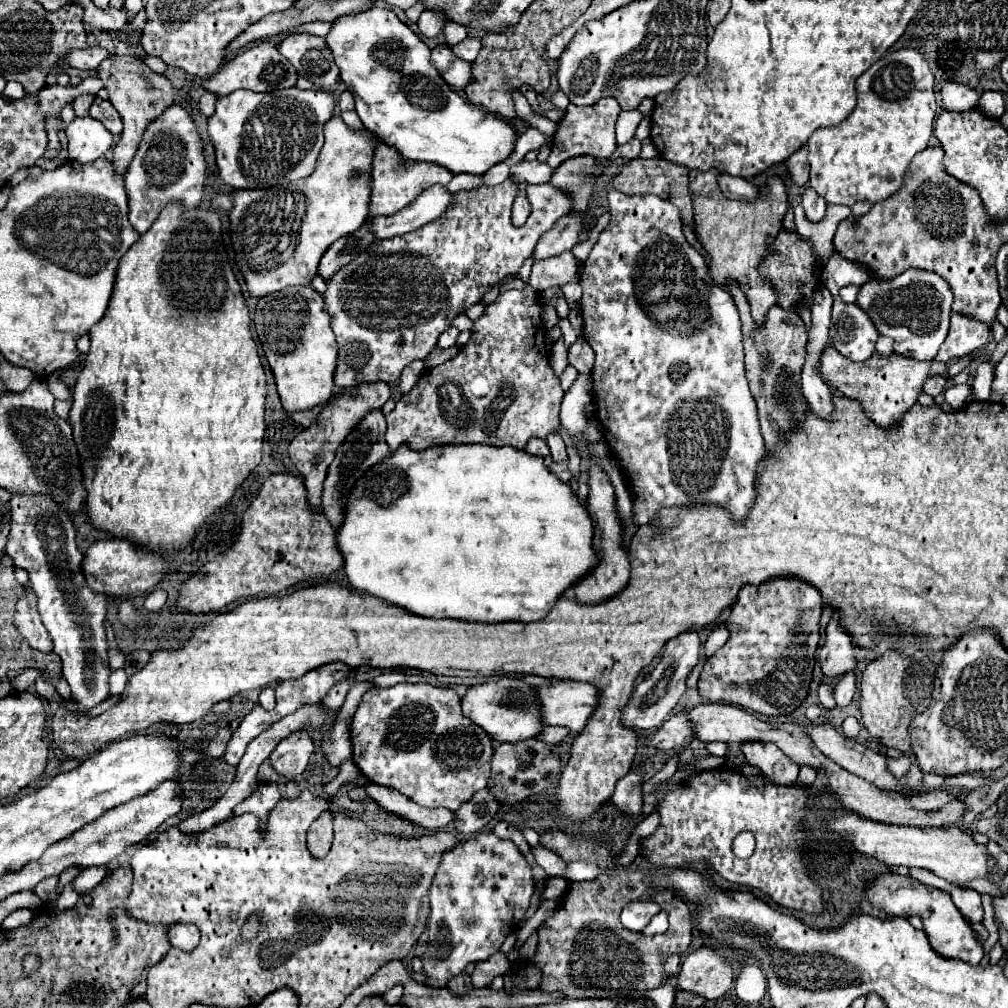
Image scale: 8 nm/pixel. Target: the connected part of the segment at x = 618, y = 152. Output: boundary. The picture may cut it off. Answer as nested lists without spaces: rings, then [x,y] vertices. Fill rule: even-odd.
[[[633,137],[629,143],[619,145],[619,147],[615,149],[615,155],[611,155],[611,159],[615,159],[615,157],[627,157],[627,159],[635,159],[635,157],[639,157],[639,151],[641,151],[641,141],[639,141],[637,137]]]

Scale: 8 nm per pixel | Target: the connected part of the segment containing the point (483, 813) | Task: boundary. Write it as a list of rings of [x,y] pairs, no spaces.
[[[481,789],[473,795],[473,799],[463,803],[455,811],[455,829],[457,833],[469,837],[485,829],[485,825],[495,821],[497,815],[499,815],[497,799],[487,789]]]

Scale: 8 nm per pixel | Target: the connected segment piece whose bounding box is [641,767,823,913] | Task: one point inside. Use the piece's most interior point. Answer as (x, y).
(699, 820)

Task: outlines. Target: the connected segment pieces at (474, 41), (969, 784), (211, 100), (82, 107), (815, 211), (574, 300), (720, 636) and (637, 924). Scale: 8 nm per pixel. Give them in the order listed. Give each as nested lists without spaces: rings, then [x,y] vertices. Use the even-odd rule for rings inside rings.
[[[467,37],[461,43],[453,45],[453,53],[465,61],[471,61],[471,63],[479,55],[479,49],[481,49],[481,41],[477,37]]]
[[[957,775],[957,777],[949,777],[945,787],[959,787],[959,789],[967,789],[967,791],[975,791],[981,785],[987,785],[987,779],[975,777],[975,775]]]
[[[203,91],[203,95],[199,97],[199,109],[201,109],[201,113],[205,113],[209,117],[213,113],[213,105],[215,105],[215,95],[211,95],[209,91]]]
[[[79,95],[77,99],[73,99],[71,107],[73,107],[75,115],[77,115],[77,117],[85,117],[85,115],[89,115],[89,105],[91,105],[93,99],[95,99],[95,95]]]
[[[811,187],[805,189],[805,193],[801,195],[801,205],[805,209],[805,215],[809,221],[821,221],[823,215],[825,215],[825,209],[827,209],[827,203],[821,195],[817,195]]]
[[[579,283],[575,284],[567,284],[561,287],[561,291],[563,291],[563,295],[565,295],[565,299],[567,299],[567,303],[570,307],[577,307],[580,305],[580,300],[582,298],[582,288]]]
[[[715,625],[715,627],[711,627],[709,637],[707,637],[705,645],[703,645],[703,655],[705,655],[705,657],[711,657],[721,645],[725,645],[727,637],[729,637],[729,633],[727,633],[727,627],[725,627],[725,625]]]
[[[629,903],[621,913],[621,923],[631,931],[641,931],[655,913],[659,913],[655,903]]]

